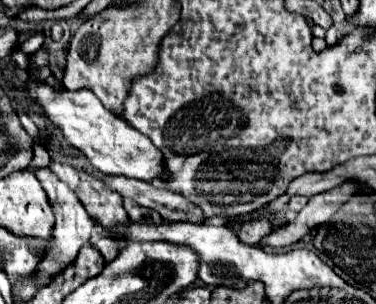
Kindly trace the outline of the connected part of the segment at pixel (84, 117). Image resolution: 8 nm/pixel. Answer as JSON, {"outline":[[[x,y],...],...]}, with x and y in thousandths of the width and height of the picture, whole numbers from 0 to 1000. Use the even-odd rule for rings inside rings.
{"outline":[[[77,266],[66,299],[98,332],[104,352],[114,352],[130,405],[157,418],[173,457],[194,484],[205,484],[258,563],[327,576],[391,602],[402,602],[407,589],[449,589],[444,563],[434,556],[434,503],[380,438],[354,424],[332,391],[285,365],[242,299],[146,299],[120,273],[98,266]]]}

